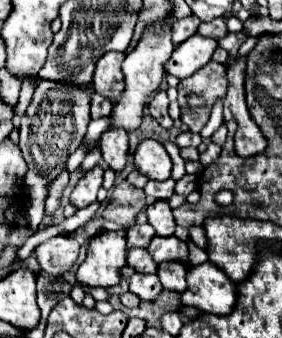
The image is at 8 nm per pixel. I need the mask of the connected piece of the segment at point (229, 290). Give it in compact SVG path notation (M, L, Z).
M212 262L188 270L188 290L180 294L186 306L208 314L230 314L236 306L236 284Z

